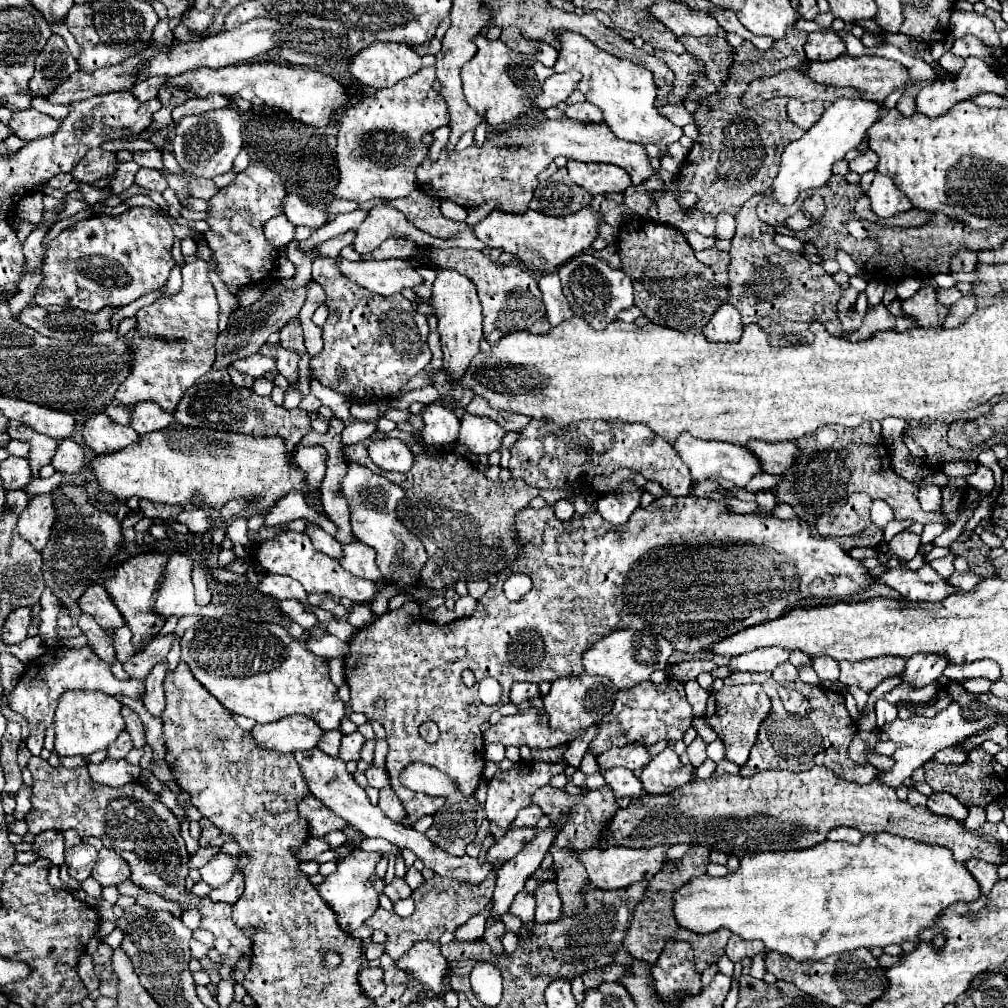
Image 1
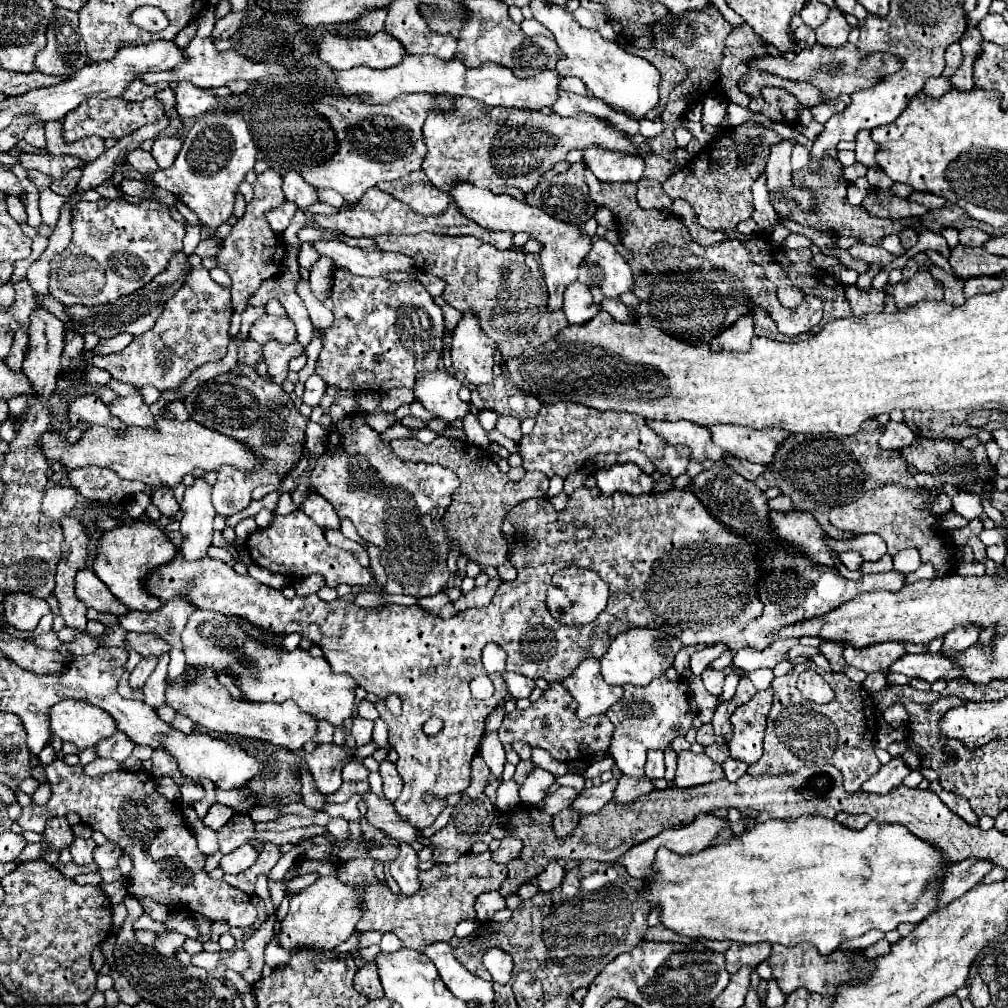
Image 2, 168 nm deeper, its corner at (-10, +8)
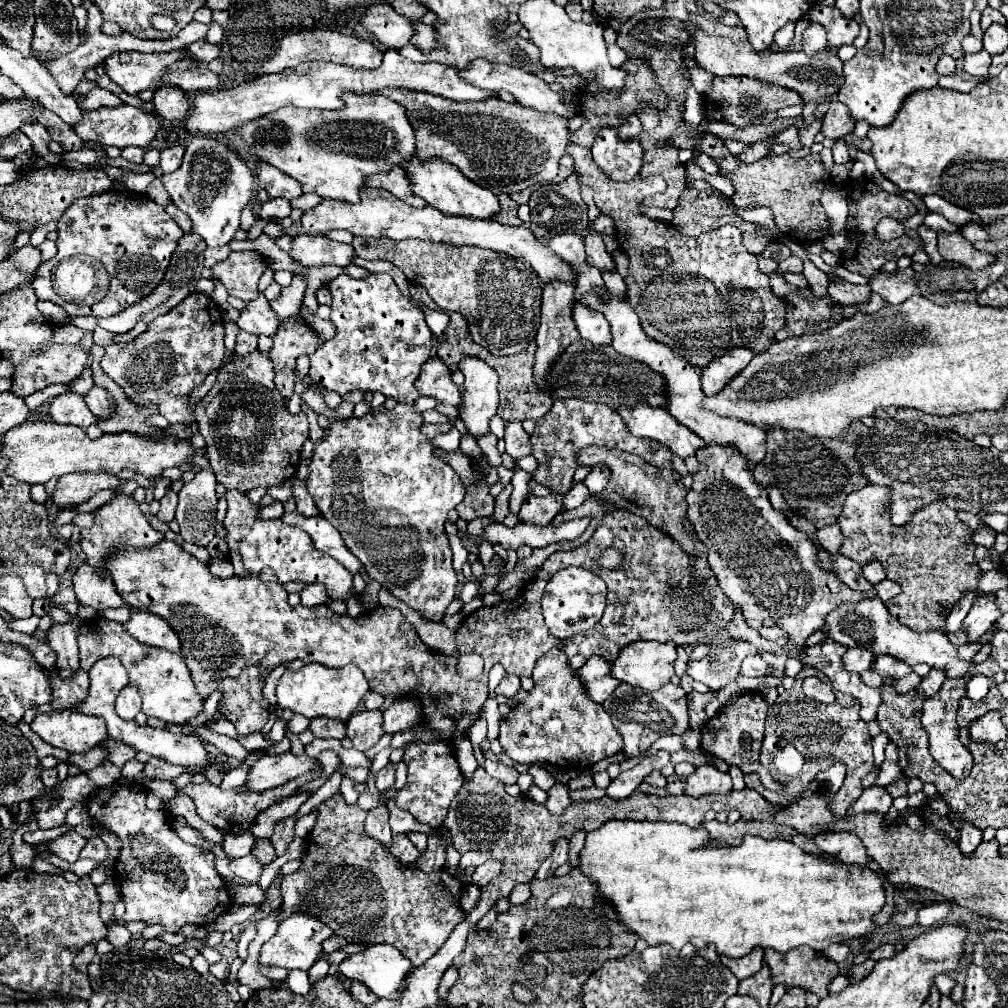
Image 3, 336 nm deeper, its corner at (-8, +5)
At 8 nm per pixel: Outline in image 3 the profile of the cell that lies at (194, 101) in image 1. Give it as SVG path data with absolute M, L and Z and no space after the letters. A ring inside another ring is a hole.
M162 86L156 88L154 98L152 98L154 110L164 118L164 120L184 120L188 116L190 104L186 94L178 86Z

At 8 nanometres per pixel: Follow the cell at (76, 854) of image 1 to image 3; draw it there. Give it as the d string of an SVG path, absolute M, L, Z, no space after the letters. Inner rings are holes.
M74 830L58 836L56 840L46 842L46 846L48 846L48 850L50 850L52 854L64 858L64 860L70 862L70 864L78 860L80 850L84 848L84 844L86 844L86 838L82 838L82 836L80 836L78 832L74 832Z

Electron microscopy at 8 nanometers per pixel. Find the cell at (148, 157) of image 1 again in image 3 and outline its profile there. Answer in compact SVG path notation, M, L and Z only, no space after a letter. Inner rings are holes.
M170 146L170 148L162 150L162 160L160 160L162 172L178 170L182 164L182 156L184 156L184 146Z

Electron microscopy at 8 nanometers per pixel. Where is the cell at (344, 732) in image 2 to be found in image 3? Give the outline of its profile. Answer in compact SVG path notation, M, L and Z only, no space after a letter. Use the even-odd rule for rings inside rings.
M320 768L320 772L316 772L316 774L308 774L308 776L302 776L302 778L298 778L298 780L288 782L286 786L278 786L278 788L270 788L270 790L262 790L262 792L250 792L246 786L234 788L234 790L222 790L218 784L212 784L210 780L204 780L202 784L192 784L192 782L190 782L186 788L182 788L182 790L178 790L178 792L180 792L180 794L186 794L188 798L192 798L192 802L196 804L198 816L202 816L202 818L204 818L208 824L212 824L214 828L218 828L218 830L222 830L222 832L226 832L226 834L242 834L242 832L246 832L246 830L254 824L256 816L258 816L262 810L266 810L266 808L270 808L272 804L278 804L280 800L296 794L302 784L318 778L320 774L322 774L322 768Z

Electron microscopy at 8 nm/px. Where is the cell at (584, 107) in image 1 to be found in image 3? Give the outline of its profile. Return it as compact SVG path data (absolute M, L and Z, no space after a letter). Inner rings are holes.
M472 60L472 62L468 64L468 68L458 70L458 74L460 74L462 80L466 80L468 84L476 84L478 88L484 88L484 90L494 90L494 92L498 92L498 90L508 90L508 92L514 94L514 98L516 98L520 104L530 106L530 108L534 108L534 110L538 110L538 112L556 112L556 114L560 114L560 116L564 116L564 118L568 118L568 120L574 118L574 106L572 106L572 104L560 102L558 94L552 92L544 80L540 80L540 78L534 76L534 74L524 72L524 70L518 68L518 66L508 66L508 64L488 62L488 60Z

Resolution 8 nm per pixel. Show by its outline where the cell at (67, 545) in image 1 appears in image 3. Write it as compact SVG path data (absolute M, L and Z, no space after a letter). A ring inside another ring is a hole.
M74 616L68 624L54 624L48 630L48 644L58 656L58 670L62 678L70 678L80 666L78 666L78 642L76 632L78 624L82 620Z

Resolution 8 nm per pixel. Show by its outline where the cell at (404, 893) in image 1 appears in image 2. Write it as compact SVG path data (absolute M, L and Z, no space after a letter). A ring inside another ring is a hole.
M402 843L400 845L400 855L390 865L390 875L400 885L404 895L412 895L420 887L420 881L418 881L418 873L420 873L418 863L420 861L416 857L416 851L408 843Z

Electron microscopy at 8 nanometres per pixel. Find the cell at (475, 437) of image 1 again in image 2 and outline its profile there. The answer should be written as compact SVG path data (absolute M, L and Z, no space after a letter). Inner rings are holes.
M498 417L496 429L498 429L504 437L508 437L508 439L512 439L512 441L516 441L516 443L522 439L520 419L514 419L514 417Z

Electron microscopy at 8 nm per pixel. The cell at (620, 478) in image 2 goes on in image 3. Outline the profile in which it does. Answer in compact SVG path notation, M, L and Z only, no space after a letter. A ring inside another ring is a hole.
M596 464L592 466L590 474L584 478L584 484L592 494L600 494L606 488L608 480L610 480L610 470L606 468L606 464Z

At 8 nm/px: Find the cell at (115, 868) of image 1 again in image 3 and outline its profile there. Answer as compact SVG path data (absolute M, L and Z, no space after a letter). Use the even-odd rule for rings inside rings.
M100 836L90 838L86 842L86 846L82 848L82 858L92 858L92 860L104 860L108 856L108 846L104 844L104 840Z

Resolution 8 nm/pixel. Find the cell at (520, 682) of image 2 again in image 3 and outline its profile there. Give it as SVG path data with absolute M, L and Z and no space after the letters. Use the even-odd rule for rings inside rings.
M506 674L500 680L500 684L496 686L496 694L506 696L506 698L512 698L518 690L520 690L520 678L518 676L512 676L512 674Z

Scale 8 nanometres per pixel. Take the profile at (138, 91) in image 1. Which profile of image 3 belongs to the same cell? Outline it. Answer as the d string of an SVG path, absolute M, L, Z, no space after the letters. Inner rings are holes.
M94 88L92 92L88 92L82 100L78 100L78 106L80 110L88 112L88 110L96 110L96 108L102 108L102 106L118 106L122 104L122 100L108 92L108 90L102 90L102 88Z

